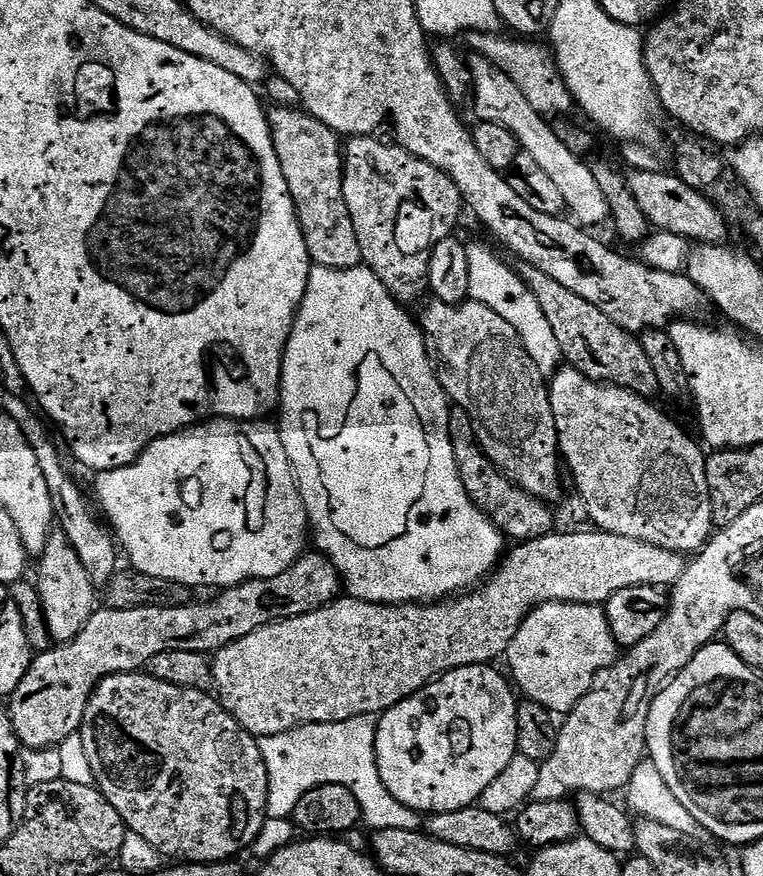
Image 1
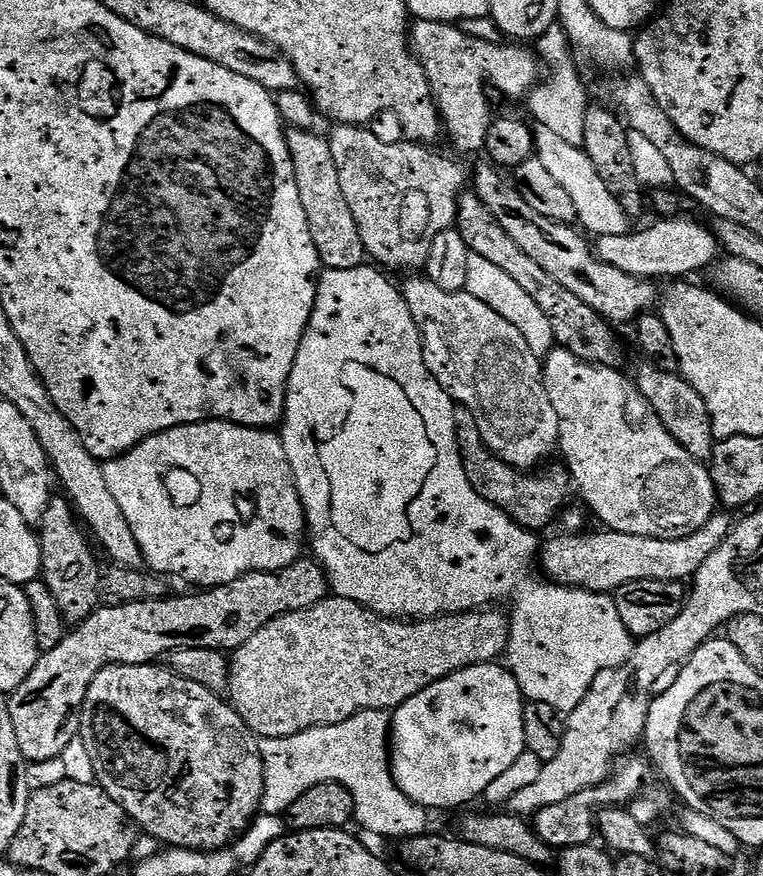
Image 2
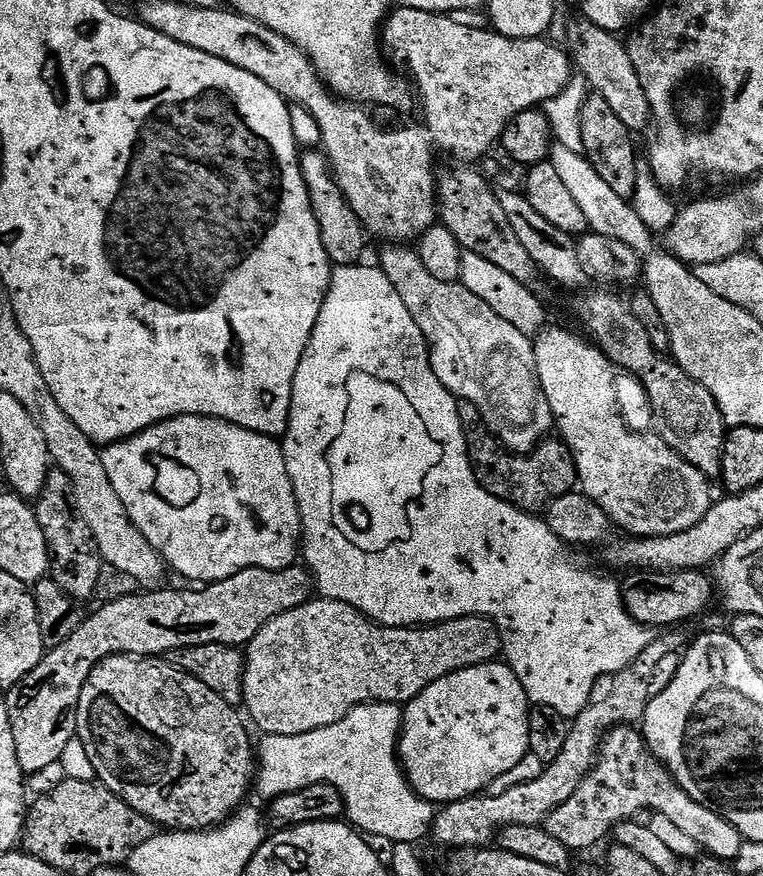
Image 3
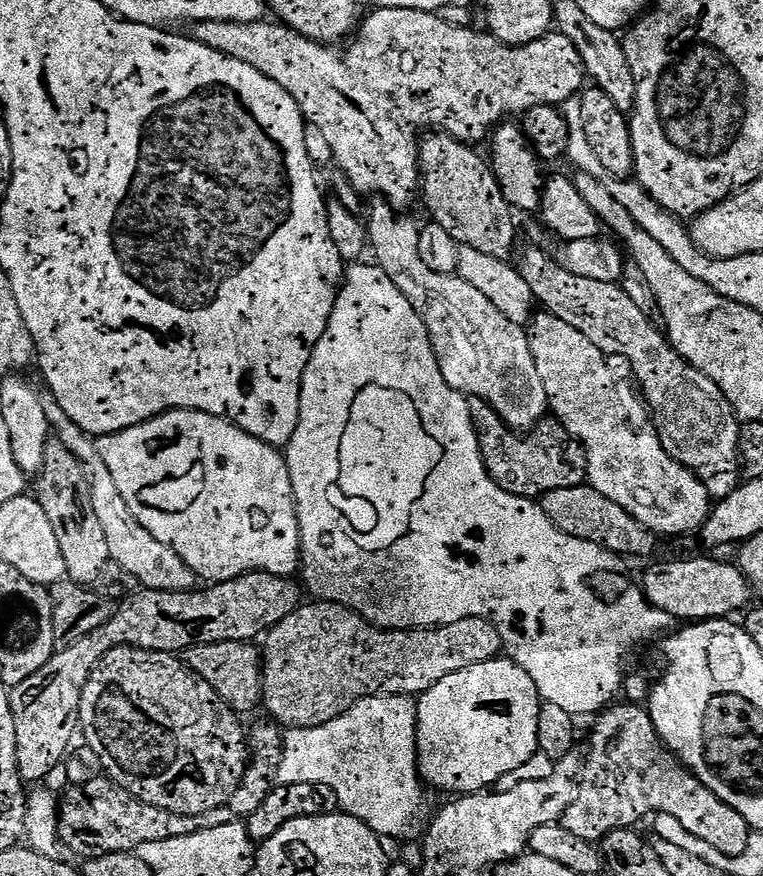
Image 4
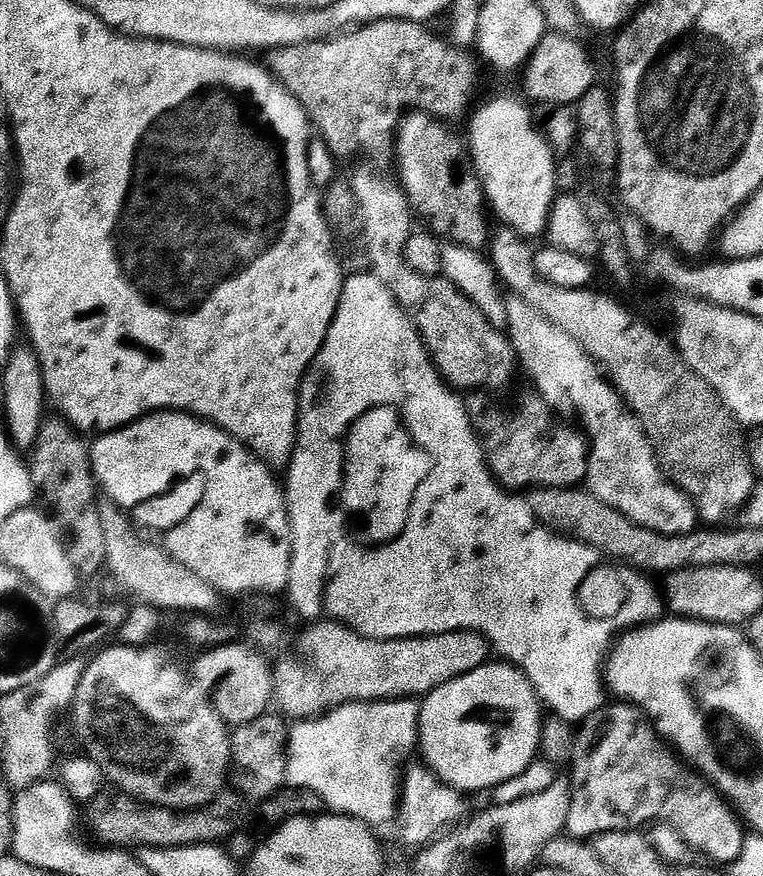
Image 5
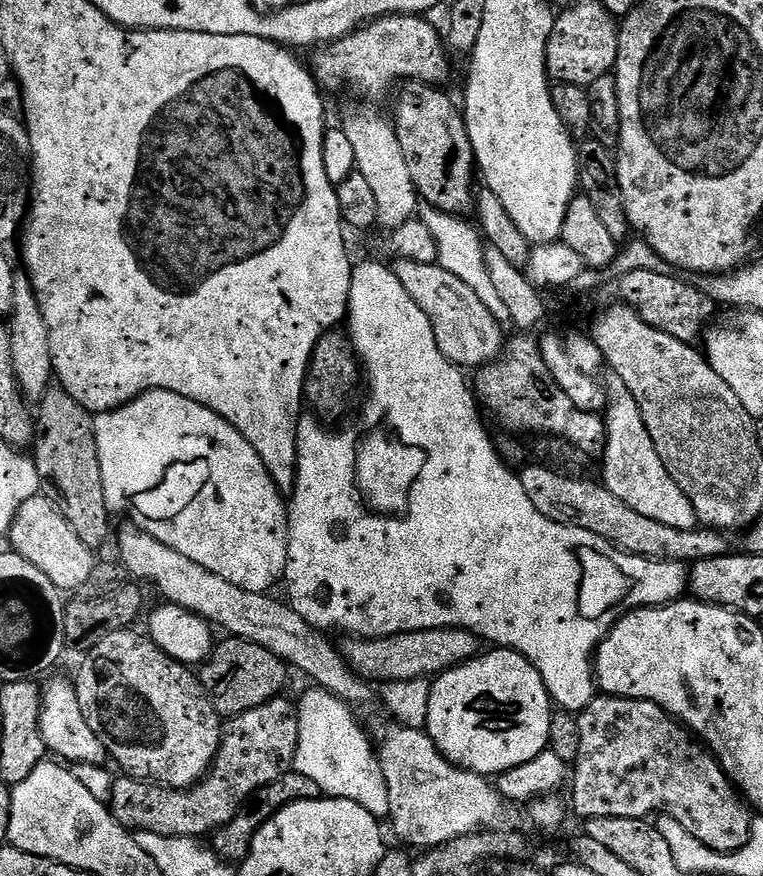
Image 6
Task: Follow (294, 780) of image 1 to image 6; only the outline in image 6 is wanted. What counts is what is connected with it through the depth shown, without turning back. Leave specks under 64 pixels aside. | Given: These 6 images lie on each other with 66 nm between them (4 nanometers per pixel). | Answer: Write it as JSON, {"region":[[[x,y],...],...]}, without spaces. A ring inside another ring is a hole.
{"region":[[[311,691],[298,704],[300,733],[295,775],[305,776],[310,783],[317,784],[325,797],[349,800],[362,806],[371,816],[387,817],[388,791],[382,778],[380,762],[366,739],[362,724],[348,713],[351,711],[343,703],[337,702],[327,692]]]}

